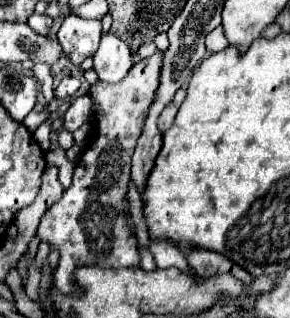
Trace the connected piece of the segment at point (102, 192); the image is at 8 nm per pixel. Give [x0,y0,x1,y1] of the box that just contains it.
[37,52,163,282]

